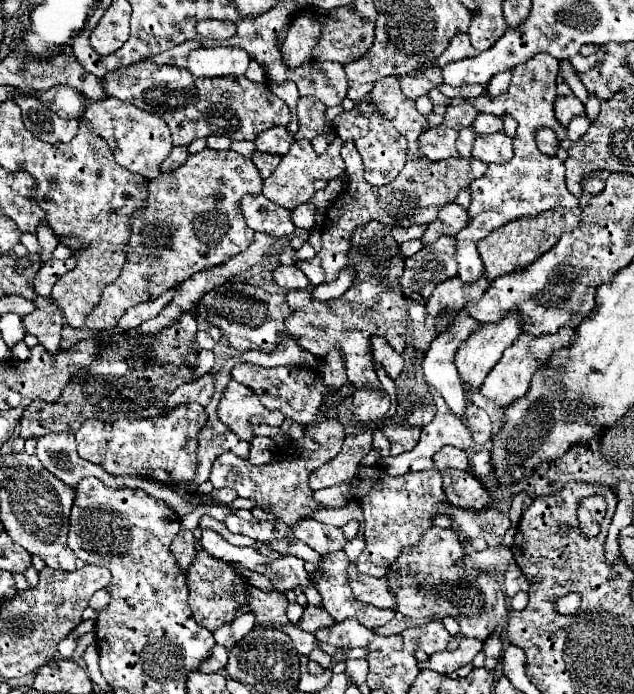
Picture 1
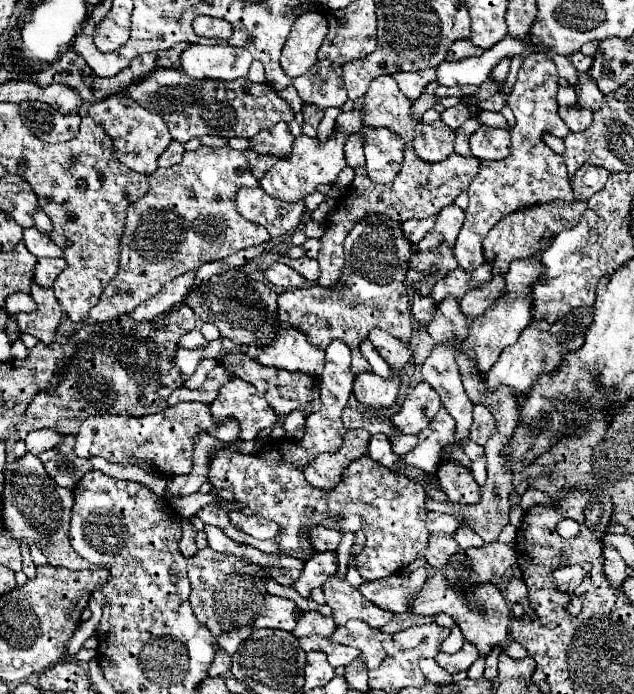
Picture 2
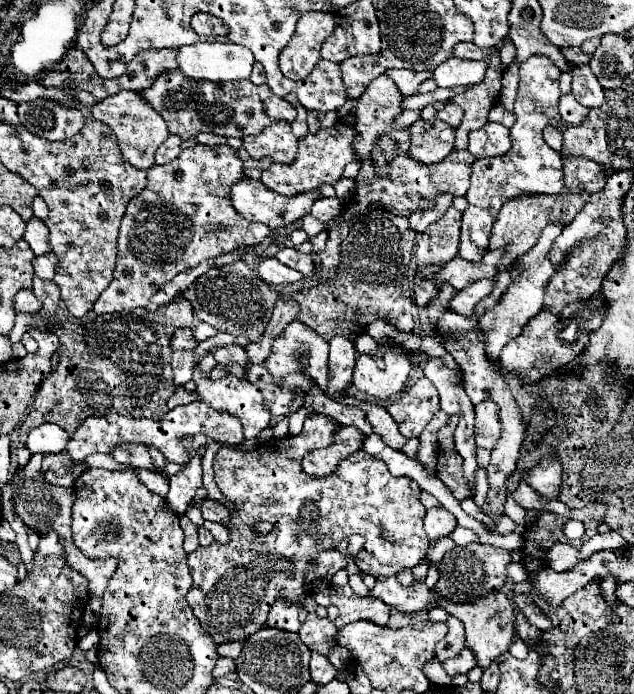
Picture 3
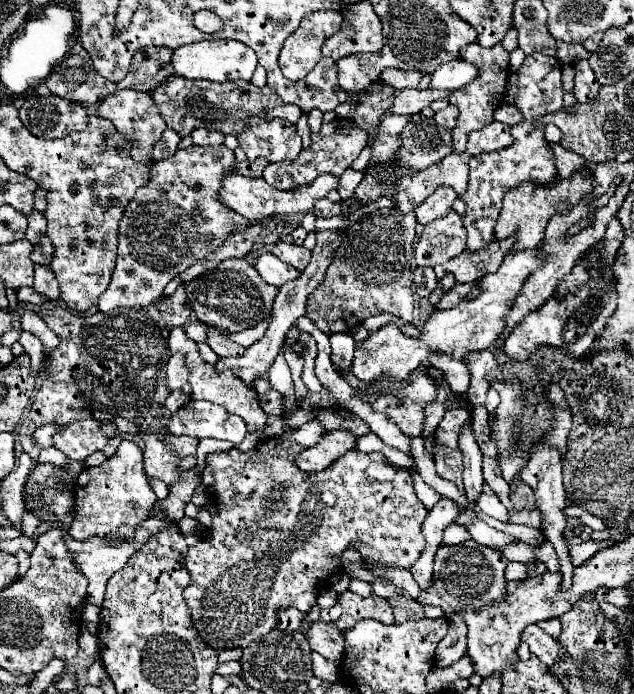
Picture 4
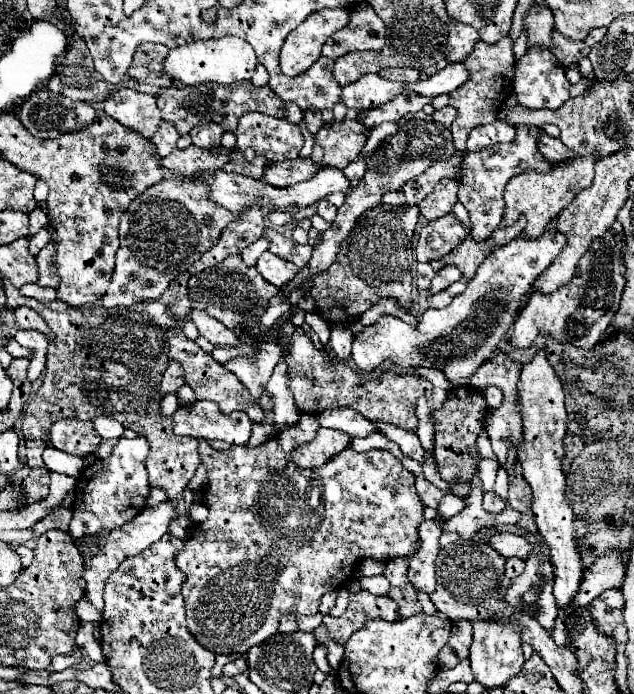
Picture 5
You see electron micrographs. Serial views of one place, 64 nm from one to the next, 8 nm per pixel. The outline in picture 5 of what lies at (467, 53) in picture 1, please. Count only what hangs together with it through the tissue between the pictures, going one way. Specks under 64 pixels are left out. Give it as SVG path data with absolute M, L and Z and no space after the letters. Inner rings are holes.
M504 36L496 44L484 44L482 40L476 42L476 48L468 60L464 60L466 70L470 72L470 78L450 92L450 106L458 110L458 116L454 124L450 126L450 132L454 136L454 146L456 150L466 150L466 138L472 128L494 122L498 118L498 112L502 110L506 98L512 94L512 80L514 80L514 68L516 68L516 58L514 58L514 40L510 36Z

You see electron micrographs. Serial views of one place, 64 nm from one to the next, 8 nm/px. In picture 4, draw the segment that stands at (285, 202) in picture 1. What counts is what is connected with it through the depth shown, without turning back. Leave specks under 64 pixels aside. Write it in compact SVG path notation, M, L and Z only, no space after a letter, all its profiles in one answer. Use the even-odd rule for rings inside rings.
M332 120L328 124L322 124L322 130L312 134L312 146L308 150L302 150L300 156L294 160L294 162L274 162L274 164L268 164L264 168L264 180L278 188L278 190L292 190L296 186L302 186L302 184L310 184L318 174L324 174L324 172L332 172L336 176L340 176L356 158L358 154L362 152L362 148L366 146L368 142L368 132L364 132L362 128L358 128L354 124L354 120Z

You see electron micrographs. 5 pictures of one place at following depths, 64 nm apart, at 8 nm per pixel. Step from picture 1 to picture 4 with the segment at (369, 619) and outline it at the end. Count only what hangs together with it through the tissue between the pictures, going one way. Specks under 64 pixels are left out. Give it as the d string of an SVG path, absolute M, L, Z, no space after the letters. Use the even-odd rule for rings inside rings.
M346 590L344 594L338 596L338 600L340 600L344 612L334 622L334 626L340 632L346 632L356 622L366 620L366 618L378 618L378 620L384 620L386 624L394 624L394 610L392 610L390 602L384 600L384 598L378 598L378 596L362 598L362 596L352 594L352 592Z

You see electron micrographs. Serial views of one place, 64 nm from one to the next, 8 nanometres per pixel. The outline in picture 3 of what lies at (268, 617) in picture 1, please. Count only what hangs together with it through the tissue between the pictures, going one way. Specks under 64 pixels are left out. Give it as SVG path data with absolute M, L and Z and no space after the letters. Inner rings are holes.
M278 600L276 604L272 604L268 626L288 630L288 632L298 632L302 622L306 620L306 616L308 616L308 612L304 608L300 608L298 604L284 604L284 600Z

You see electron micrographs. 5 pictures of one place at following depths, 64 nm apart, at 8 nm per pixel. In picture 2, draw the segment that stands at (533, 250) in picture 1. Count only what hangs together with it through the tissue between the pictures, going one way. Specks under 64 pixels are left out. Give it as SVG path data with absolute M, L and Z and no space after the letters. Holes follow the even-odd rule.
M554 200L548 204L534 204L528 208L518 208L514 212L508 212L500 218L500 222L488 232L488 236L484 238L484 258L492 260L492 272L494 274L504 274L508 272L508 264L516 258L522 256L532 256L532 252L536 252L536 244L540 244L540 236L544 236L544 232L552 232L554 236L560 234L566 228L572 228L578 224L580 216L586 210L586 200L574 200L572 202L564 202L564 200Z

